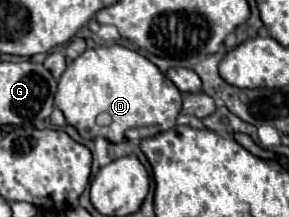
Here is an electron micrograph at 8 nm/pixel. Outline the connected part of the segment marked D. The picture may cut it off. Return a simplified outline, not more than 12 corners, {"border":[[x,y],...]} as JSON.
{"border":[[83,51],[55,105],[83,139],[175,127],[181,91],[137,51]]}

